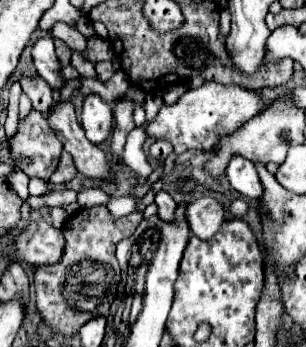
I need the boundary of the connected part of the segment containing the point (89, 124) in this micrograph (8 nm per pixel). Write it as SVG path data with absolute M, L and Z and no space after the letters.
M90 94L84 98L84 108L82 108L82 128L86 132L86 138L92 144L102 144L110 132L112 132L112 106L104 102L100 96Z

